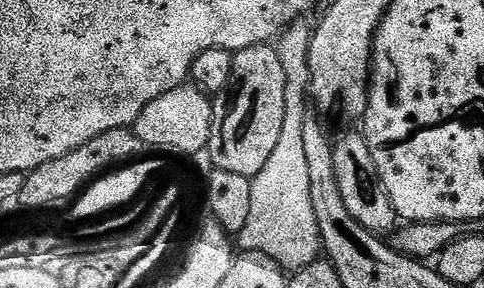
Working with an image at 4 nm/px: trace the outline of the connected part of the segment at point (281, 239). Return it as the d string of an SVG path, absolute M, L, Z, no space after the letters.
M299 16L286 29L282 30L275 42L275 49L279 60L283 64L283 72L287 72L287 112L283 120L283 132L279 132L279 142L271 152L271 158L263 164L263 168L252 178L251 212L247 216L247 224L240 230L240 249L245 252L265 254L274 258L286 271L296 272L306 261L305 250L310 250L313 256L320 255L323 247L319 224L315 220L315 208L311 202L311 175L307 168L307 155L303 148L303 124L307 107L307 87L309 84L309 53L313 39L313 26L305 23L306 19Z

